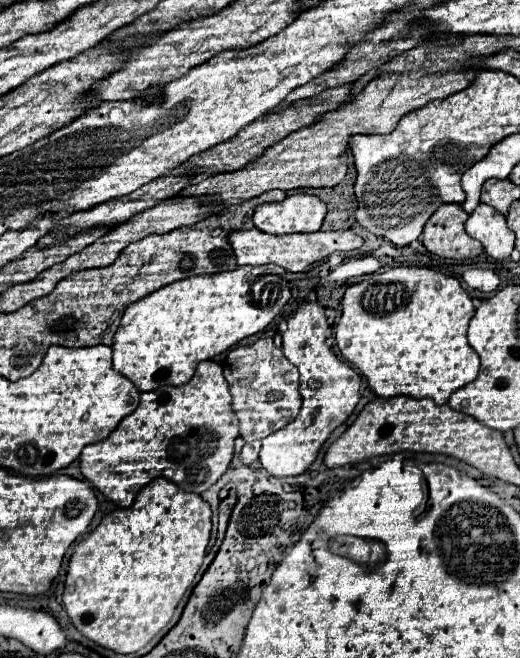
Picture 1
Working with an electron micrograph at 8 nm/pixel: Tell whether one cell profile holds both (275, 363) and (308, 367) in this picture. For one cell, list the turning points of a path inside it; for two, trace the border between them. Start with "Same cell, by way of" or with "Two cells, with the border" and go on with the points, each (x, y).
Two cells, with the border (261, 441), (266, 436), (272, 434), (272, 432), (276, 432), (276, 430), (292, 422), (298, 416), (302, 405), (298, 369), (283, 355), (281, 348)

